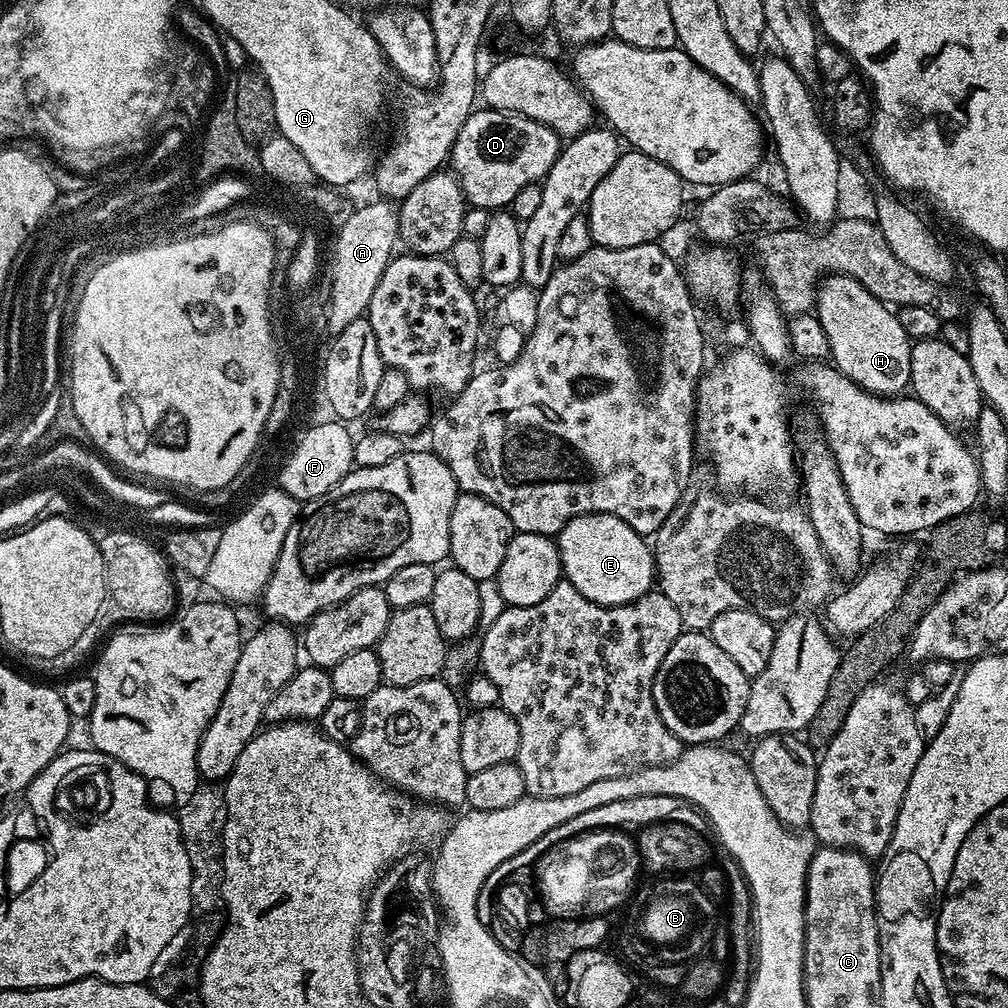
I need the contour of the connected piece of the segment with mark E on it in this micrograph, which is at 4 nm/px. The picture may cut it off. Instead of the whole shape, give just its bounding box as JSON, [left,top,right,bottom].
[558,514,656,608]

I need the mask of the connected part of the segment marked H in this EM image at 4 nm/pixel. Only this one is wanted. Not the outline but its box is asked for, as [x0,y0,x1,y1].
[814,274,913,398]

